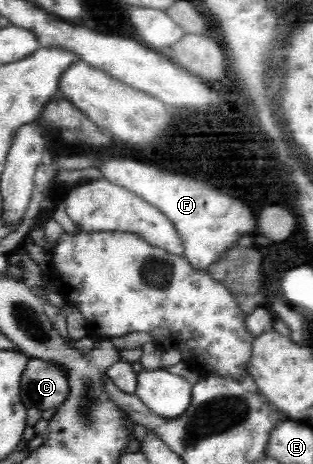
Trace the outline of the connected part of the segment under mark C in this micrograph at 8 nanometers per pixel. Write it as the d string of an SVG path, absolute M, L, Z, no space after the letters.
M29 358L20 380L25 409L47 411L59 407L70 395L67 368L57 361Z

